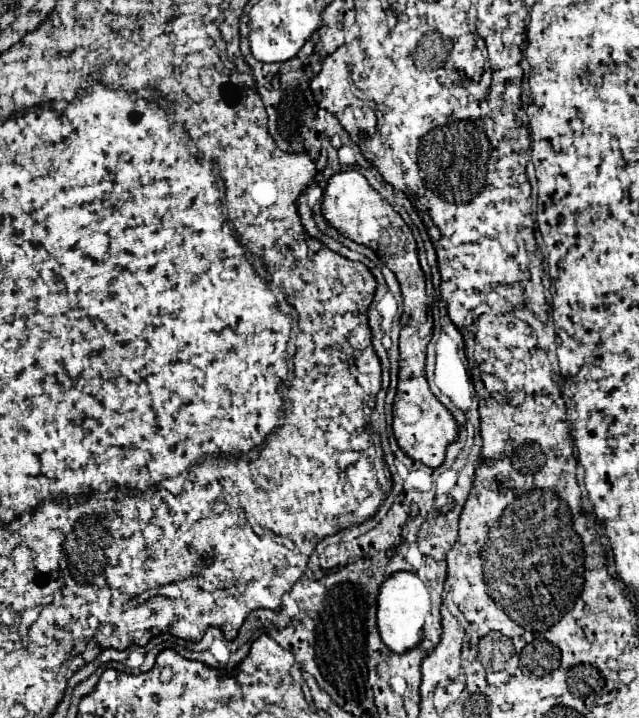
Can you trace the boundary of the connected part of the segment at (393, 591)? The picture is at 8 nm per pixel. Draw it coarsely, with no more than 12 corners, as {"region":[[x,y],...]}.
{"region":[[414,572],[380,584],[376,624],[392,652],[424,638],[430,594]]}

